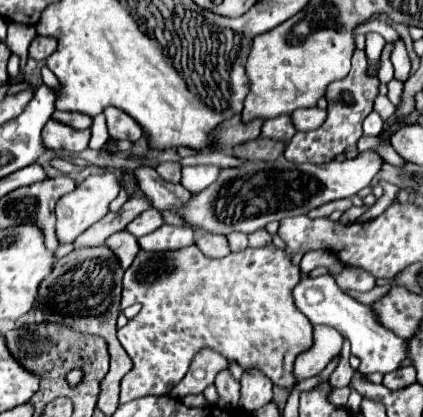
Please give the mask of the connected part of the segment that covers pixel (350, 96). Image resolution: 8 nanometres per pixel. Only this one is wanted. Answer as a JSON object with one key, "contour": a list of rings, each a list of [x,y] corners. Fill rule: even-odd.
{"contour":[[[355,50],[353,54],[353,68],[347,74],[347,78],[337,80],[333,84],[329,84],[327,88],[327,120],[323,122],[321,128],[313,130],[313,132],[297,132],[291,142],[285,148],[285,160],[293,162],[293,164],[325,164],[335,160],[335,156],[339,156],[347,146],[355,146],[357,140],[363,136],[361,124],[365,120],[365,116],[373,110],[373,100],[379,92],[379,78],[371,78],[367,76],[367,56],[363,50]]]}

